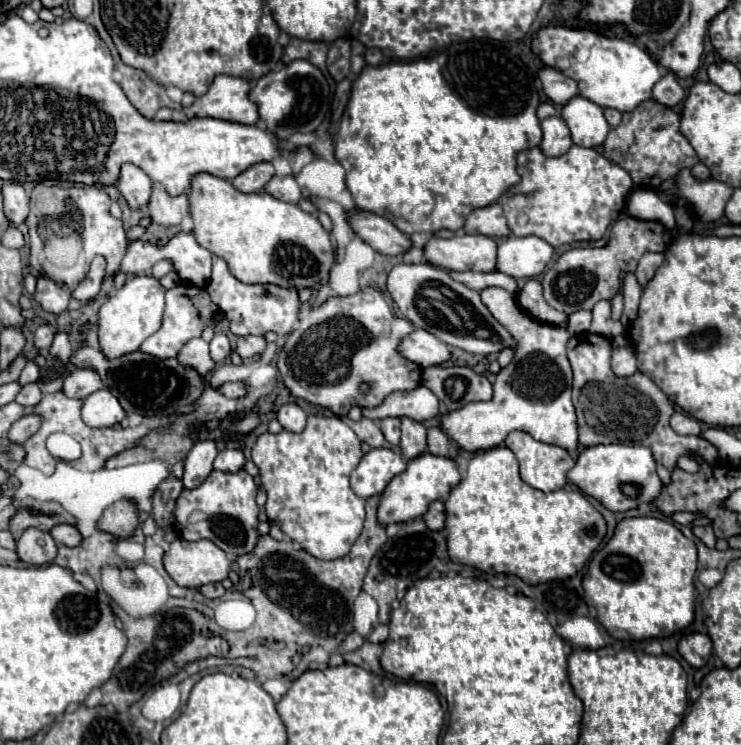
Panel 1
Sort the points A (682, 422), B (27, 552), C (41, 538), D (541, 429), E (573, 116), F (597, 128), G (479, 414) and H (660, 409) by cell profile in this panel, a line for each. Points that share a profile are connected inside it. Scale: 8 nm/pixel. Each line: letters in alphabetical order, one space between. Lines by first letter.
A
B C
D G
E F
H

